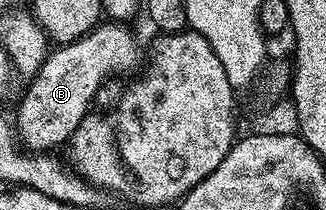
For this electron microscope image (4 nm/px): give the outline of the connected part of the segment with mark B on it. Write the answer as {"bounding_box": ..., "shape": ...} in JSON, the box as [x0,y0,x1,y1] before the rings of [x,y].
{"bounding_box":[16,22,144,153],"shape":[[[102,22],[76,42],[55,47],[38,73],[29,81],[30,89],[21,93],[16,131],[29,151],[49,153],[67,143],[70,135],[91,111],[102,84],[111,78],[133,77],[143,67],[144,48],[122,22]]]}

